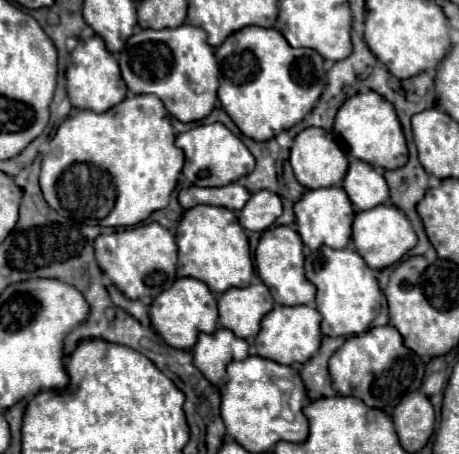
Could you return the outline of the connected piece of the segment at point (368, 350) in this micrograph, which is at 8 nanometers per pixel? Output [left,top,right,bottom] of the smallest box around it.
[329,325,425,413]

